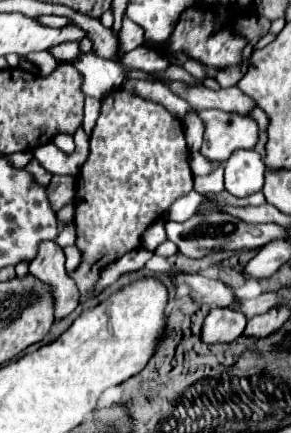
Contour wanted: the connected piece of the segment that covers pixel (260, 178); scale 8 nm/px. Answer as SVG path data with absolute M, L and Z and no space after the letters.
M234 151L234 155L224 165L226 191L234 197L248 197L262 189L264 185L264 163L256 151Z

